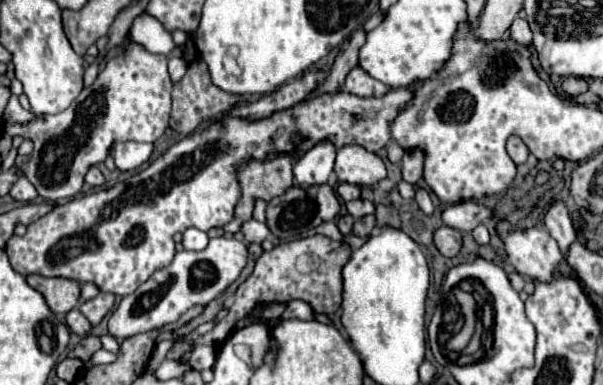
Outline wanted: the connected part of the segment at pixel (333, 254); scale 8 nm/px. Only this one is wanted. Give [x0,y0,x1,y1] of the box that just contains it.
[198,235,350,343]

